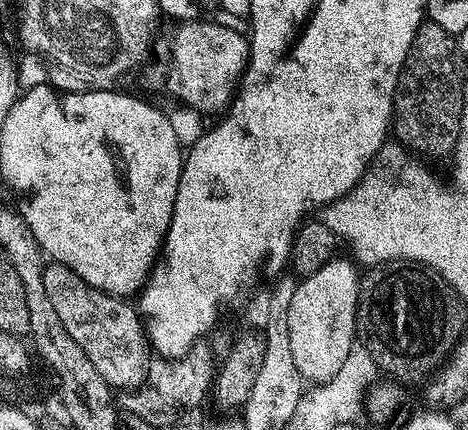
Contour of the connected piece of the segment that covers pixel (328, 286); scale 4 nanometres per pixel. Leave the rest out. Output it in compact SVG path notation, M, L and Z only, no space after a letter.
M335 257L328 265L324 265L324 269L305 276L295 286L292 301L286 304L292 361L296 361L296 369L302 374L303 380L314 385L327 383L336 377L336 373L340 373L340 365L344 365L348 353L356 346L354 322L358 308L360 271L347 259Z

